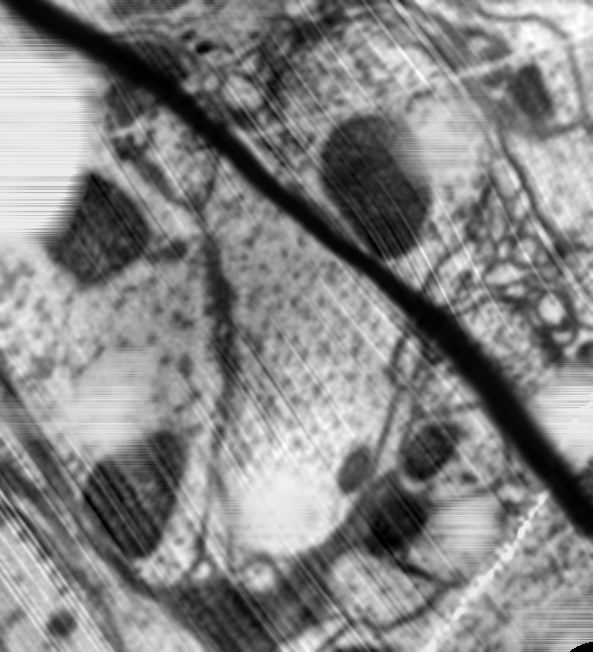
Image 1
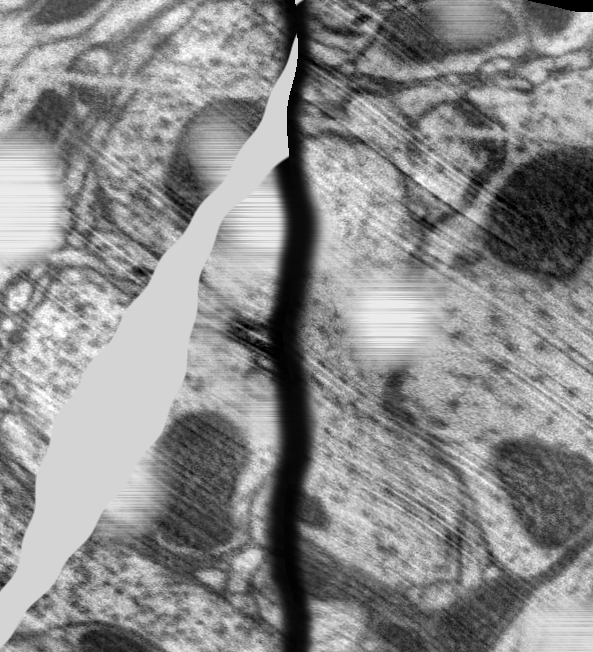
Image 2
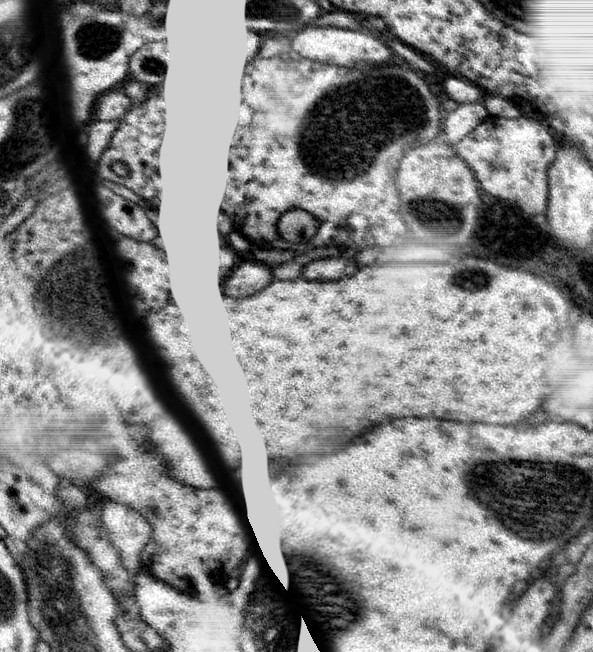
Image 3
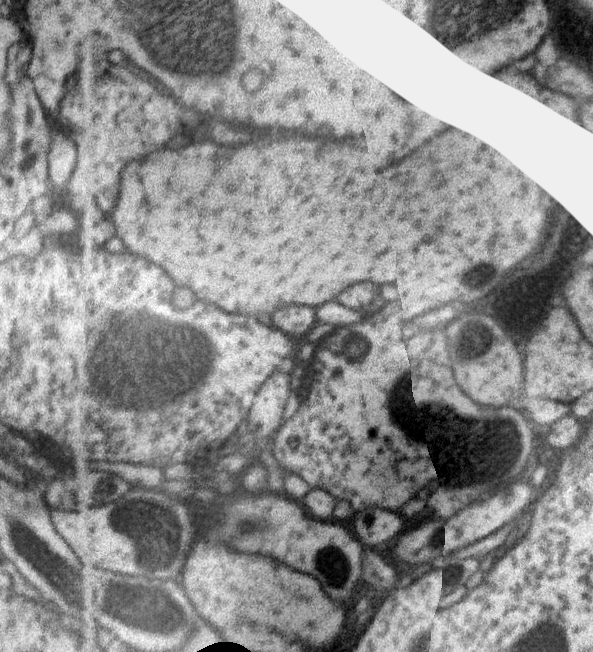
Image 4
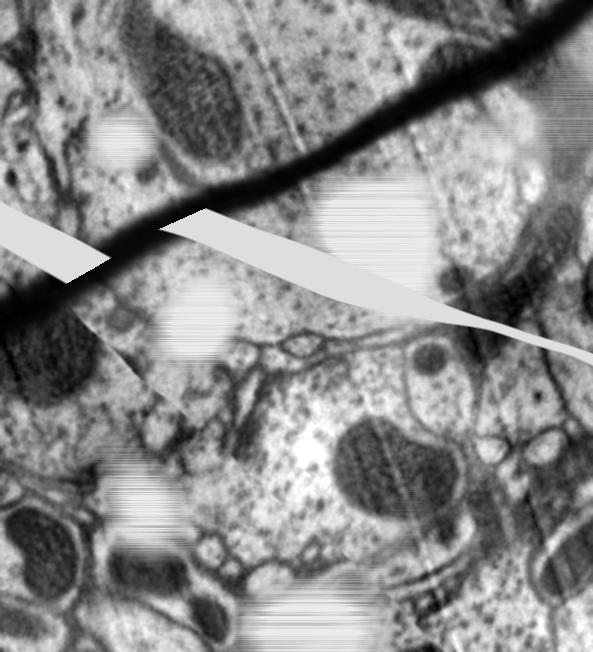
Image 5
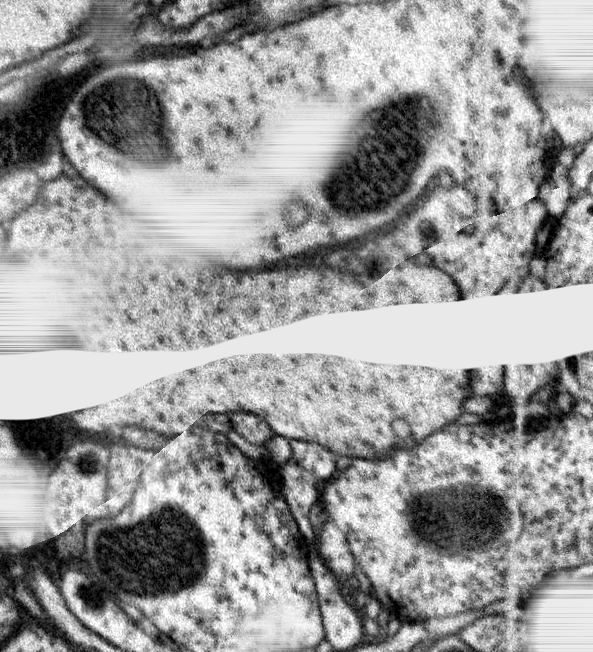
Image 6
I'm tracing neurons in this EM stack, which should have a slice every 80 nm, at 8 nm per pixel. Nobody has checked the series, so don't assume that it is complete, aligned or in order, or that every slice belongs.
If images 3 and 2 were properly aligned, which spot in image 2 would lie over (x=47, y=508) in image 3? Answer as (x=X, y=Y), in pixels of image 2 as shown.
(x=370, y=49)

